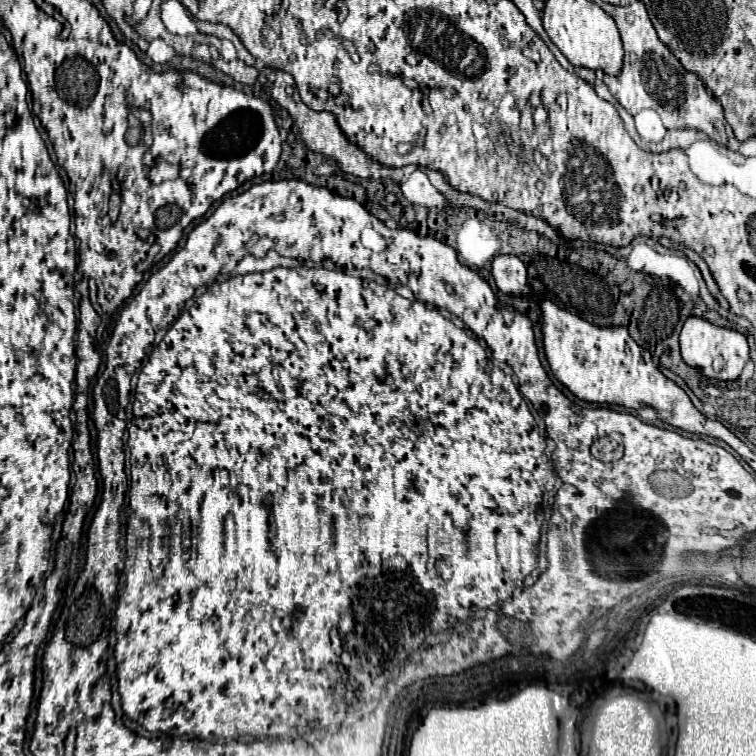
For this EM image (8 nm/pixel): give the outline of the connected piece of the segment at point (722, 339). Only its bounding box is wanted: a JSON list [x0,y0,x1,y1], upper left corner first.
[680,316,750,380]

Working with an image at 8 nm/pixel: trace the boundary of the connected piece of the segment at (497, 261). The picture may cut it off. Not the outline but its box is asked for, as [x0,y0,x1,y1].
[492,256,532,296]

